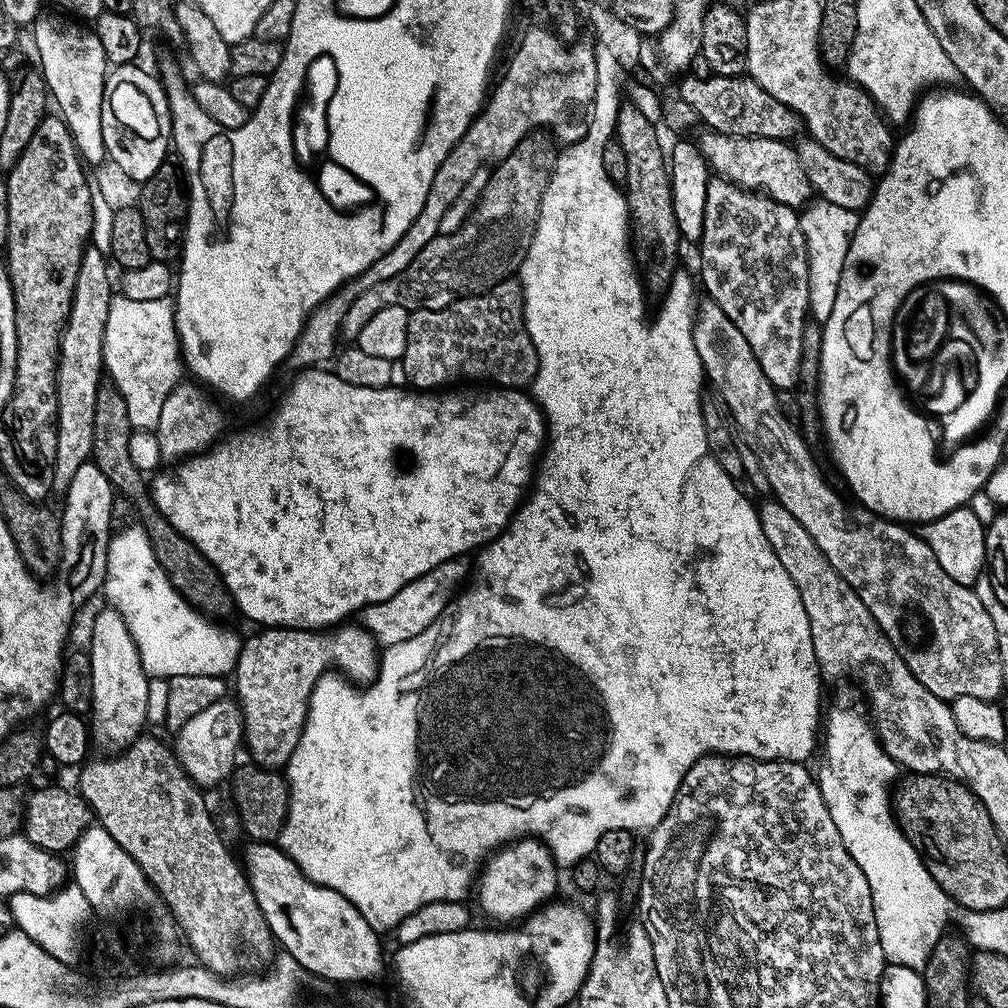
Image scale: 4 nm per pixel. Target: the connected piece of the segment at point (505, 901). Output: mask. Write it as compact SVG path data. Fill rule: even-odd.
M521 838L496 849L484 861L479 873L478 883L474 888L474 897L480 903L480 908L489 916L492 922L520 922L532 915L537 908L549 903L556 892L556 871L558 865L552 859L552 851L542 841L535 838Z

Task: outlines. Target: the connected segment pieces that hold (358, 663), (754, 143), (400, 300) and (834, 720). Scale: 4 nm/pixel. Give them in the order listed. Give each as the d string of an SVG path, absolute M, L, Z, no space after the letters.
M356 622L352 623L347 626L336 626L331 630L265 627L263 630L256 630L249 640L245 639L241 643L240 657L234 673L234 679L236 679L234 696L240 705L240 715L244 718L242 744L246 752L248 748L249 754L252 755L249 757L255 763L261 764L263 768L277 770L283 769L287 765L290 754L294 754L294 746L298 746L298 738L304 729L310 694L314 690L318 678L325 672L342 670L343 675L349 681L360 686L367 686L376 679L381 658L377 642L363 626Z
M704 130L700 140L698 139L698 147L709 169L719 179L737 184L748 192L759 192L774 202L797 210L803 209L813 195L810 182L806 178L806 170L802 170L802 162L798 162L796 149L789 141L774 138L742 138Z
M537 130L522 138L522 142L518 142L518 146L514 146L514 150L510 150L510 154L491 169L480 200L462 227L445 236L437 234L421 250L418 258L414 258L414 262L410 262L410 266L402 270L402 274L394 274L394 278L386 278L370 286L370 290L362 290L362 294L354 298L340 327L341 337L345 341L354 342L358 334L362 334L362 326L366 326L366 322L370 322L370 318L374 318L374 314L378 314L378 310L386 306L402 306L409 310L444 308L464 296L481 296L502 281L515 277L520 271L520 263L530 250L530 242L534 238L538 222L538 210L542 206L542 194L546 194L546 186L552 177L557 155L557 145L551 135L543 131Z
M859 691L840 692L828 708L828 717L824 720L824 761L818 771L820 793L826 802L826 810L838 829L839 837L854 862L866 874L870 882L870 894L874 906L874 918L878 926L878 938L882 942L884 958L888 964L897 964L923 970L930 958L930 950L945 935L948 919L952 916L954 901L946 895L942 886L934 882L924 859L916 852L899 825L894 811L894 785L897 783L898 765L886 754L872 726L869 709Z

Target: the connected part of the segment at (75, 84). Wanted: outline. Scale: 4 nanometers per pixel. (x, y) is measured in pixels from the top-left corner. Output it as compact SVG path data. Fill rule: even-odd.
M41 14L30 26L36 52L40 55L38 67L44 75L49 97L54 101L55 107L56 104L60 107L58 115L66 122L81 161L89 165L96 164L106 156L102 138L102 98L110 65L106 53L102 50L102 42L98 42L91 27L67 15L56 15L60 16Z

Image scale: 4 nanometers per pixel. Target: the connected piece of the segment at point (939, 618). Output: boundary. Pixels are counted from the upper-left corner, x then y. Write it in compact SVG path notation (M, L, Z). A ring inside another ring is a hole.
M704 298L704 301L701 299L697 303L696 319L692 322L692 333L694 334L694 350L698 350L698 358L704 367L707 383L711 385L715 392L722 394L722 398L728 407L728 415L732 417L733 425L758 456L758 461L762 464L762 468L769 478L771 495L782 506L786 506L786 510L790 510L790 514L794 514L794 518L798 518L798 522L802 522L806 534L810 534L810 538L814 538L814 542L818 545L818 550L822 550L822 554L826 554L826 562L830 562L830 566L834 566L834 570L838 570L838 574L852 587L854 594L858 594L858 598L862 598L862 602L866 602L866 610L870 610L870 614L874 614L878 626L883 630L886 639L896 647L897 654L906 662L910 674L914 674L914 678L918 678L918 682L922 682L922 686L926 686L926 690L930 690L930 694L934 694L939 700L945 702L951 702L960 696L995 701L997 699L996 695L1004 688L1006 665L1002 662L998 650L998 638L994 634L994 622L990 622L990 614L986 614L982 602L978 602L975 591L954 582L954 578L950 578L950 574L946 574L946 570L942 570L942 566L938 566L938 558L934 558L934 550L930 550L930 546L926 546L926 542L911 527L895 520L887 520L884 516L879 516L878 513L871 512L868 508L856 506L853 507L852 512L851 506L824 481L824 476L820 473L815 458L812 457L815 456L813 449L804 443L804 438L800 435L797 425L786 419L780 412L778 398L776 397L778 389L772 385L770 378L766 378L766 374L762 374L762 366L758 366L758 358L754 358L754 350L750 350L750 342L746 342L742 330L738 330L738 326L734 326L734 322L730 322L730 318L726 318L726 314L722 310L722 306L718 306L718 302L714 302L711 298Z

